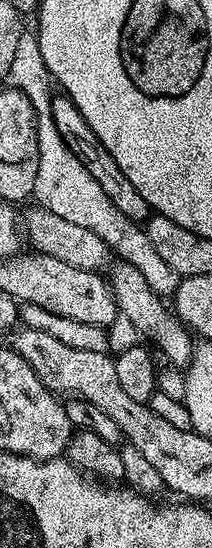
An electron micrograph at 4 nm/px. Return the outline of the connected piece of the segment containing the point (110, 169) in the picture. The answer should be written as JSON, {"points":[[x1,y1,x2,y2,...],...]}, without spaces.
{"points":[[57,92,52,95,51,114,54,117,55,128,59,128,59,136,63,140,63,144,67,144,67,148,71,148,71,152,75,152,79,164,83,164,83,168,87,168,87,172,91,172,91,177,99,184,99,188,103,188,103,192,109,197,111,204,115,204,115,208,119,208,119,212,123,212,123,216,127,216,132,222,144,223,151,214,147,200,143,200,139,188,135,188,135,184,131,184,131,180,127,180,127,176,123,176,123,168,119,168,119,164,115,164,115,156,111,156,111,152,107,152,107,148,103,148,103,144,95,136,95,132,91,132,91,124,87,124,87,120,83,120,79,108,75,108,75,104,66,94]]}

